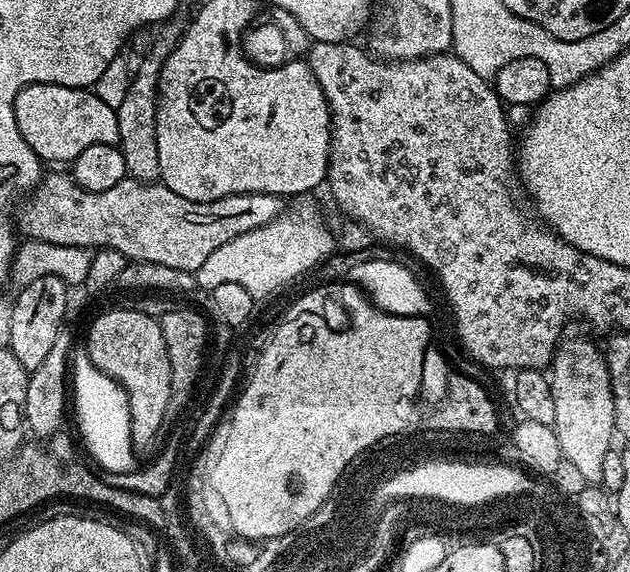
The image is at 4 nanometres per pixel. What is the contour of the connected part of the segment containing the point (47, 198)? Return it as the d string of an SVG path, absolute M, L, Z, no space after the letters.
M44 174L35 190L22 200L18 208L17 231L20 236L49 241L53 245L73 245L88 249L108 247L109 250L124 255L122 258L127 261L153 261L153 265L169 265L173 269L194 273L201 269L201 265L205 265L205 260L213 254L213 249L221 249L225 241L233 241L233 237L241 237L241 233L249 233L273 221L284 207L284 200L280 196L261 193L230 195L212 203L198 203L177 197L177 193L164 187L162 182L143 183L140 179L130 177L117 181L113 189L93 193L77 186L70 174Z

